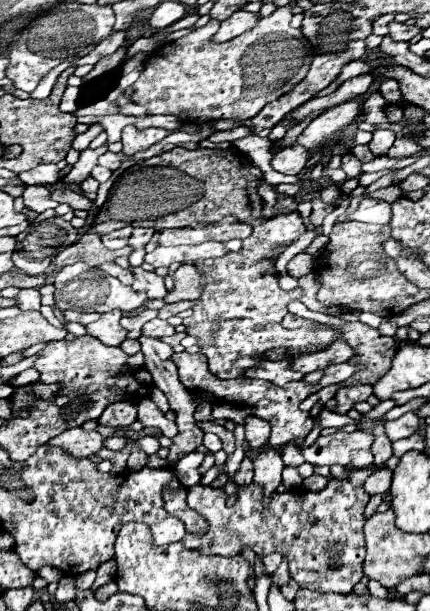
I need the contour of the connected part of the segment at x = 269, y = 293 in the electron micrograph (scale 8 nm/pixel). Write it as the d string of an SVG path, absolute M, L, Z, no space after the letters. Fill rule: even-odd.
M268 186L260 188L260 196L268 200L268 220L258 224L248 238L242 240L242 248L238 252L228 252L222 258L200 260L194 266L200 270L204 292L192 306L192 316L184 318L182 324L186 332L198 338L200 354L208 360L208 370L222 378L242 378L242 364L258 364L260 356L270 348L290 348L288 358L296 358L304 352L322 350L324 346L336 340L336 332L328 326L310 330L286 330L282 328L282 318L286 316L286 306L292 300L298 300L300 288L292 292L282 292L278 288L278 278L274 270L274 262L280 253L272 252L274 246L288 246L306 232L302 218L298 212L276 214L276 192ZM272 256L272 258L264 258Z

